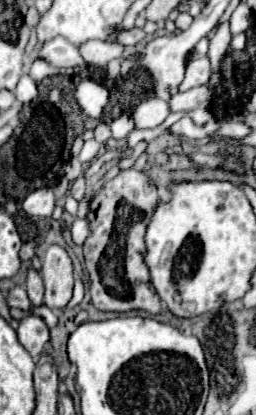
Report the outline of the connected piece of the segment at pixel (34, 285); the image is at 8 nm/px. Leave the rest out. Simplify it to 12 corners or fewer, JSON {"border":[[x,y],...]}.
{"border":[[34,268],[26,274],[26,290],[34,306],[42,304],[44,284]]}

